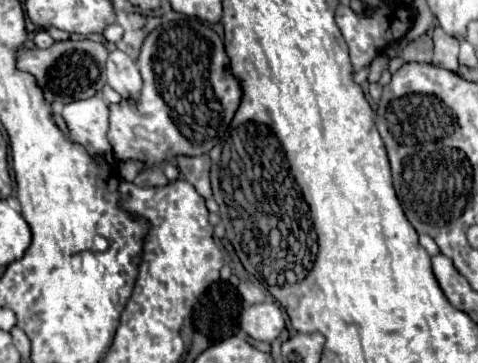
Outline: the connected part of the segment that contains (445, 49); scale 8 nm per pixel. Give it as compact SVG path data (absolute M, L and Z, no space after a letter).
M440 25L432 29L434 39L434 59L432 63L458 71L458 39L454 35L448 35L442 31Z

